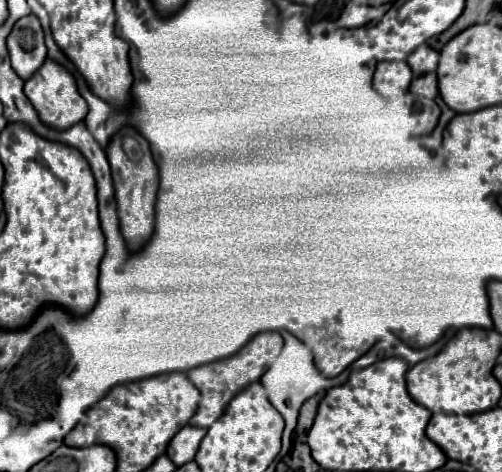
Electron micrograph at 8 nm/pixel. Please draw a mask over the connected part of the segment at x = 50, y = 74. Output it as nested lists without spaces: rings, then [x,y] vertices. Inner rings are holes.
[[[44,61],[44,69],[38,69],[32,81],[24,81],[24,93],[40,113],[40,119],[54,129],[68,129],[78,121],[82,121],[88,113],[86,101],[76,89],[74,77],[66,69],[60,69],[56,61]]]

